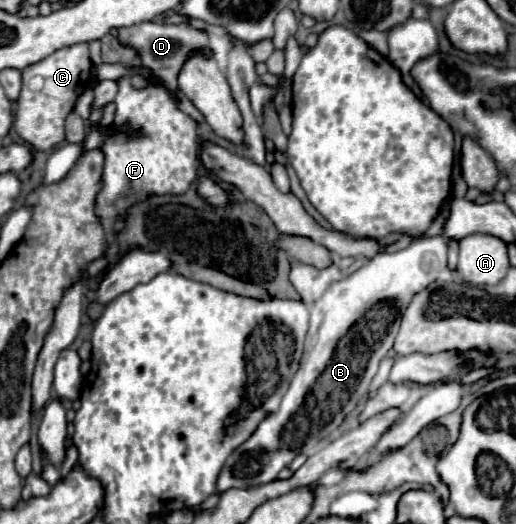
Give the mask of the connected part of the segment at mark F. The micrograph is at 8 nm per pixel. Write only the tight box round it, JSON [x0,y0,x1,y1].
[98,77,200,231]

